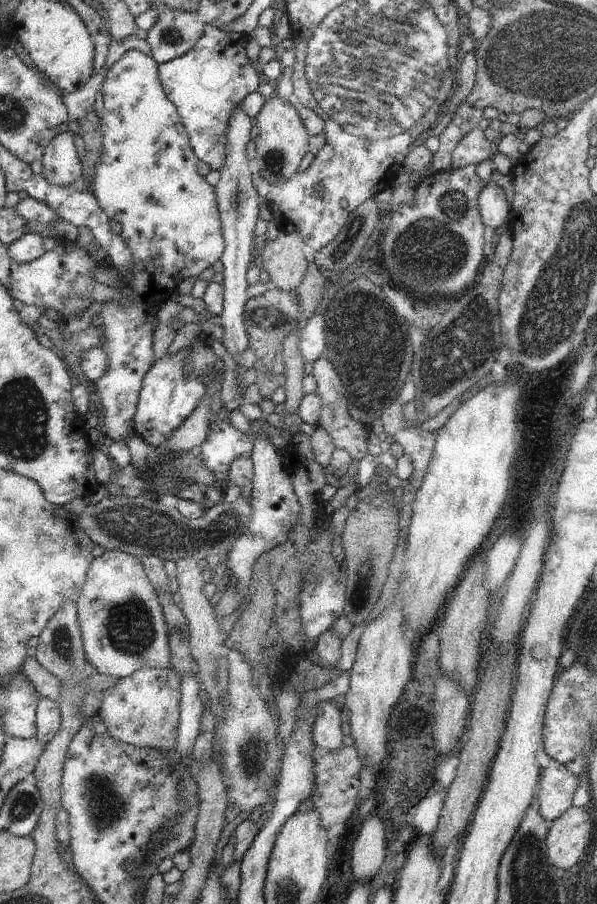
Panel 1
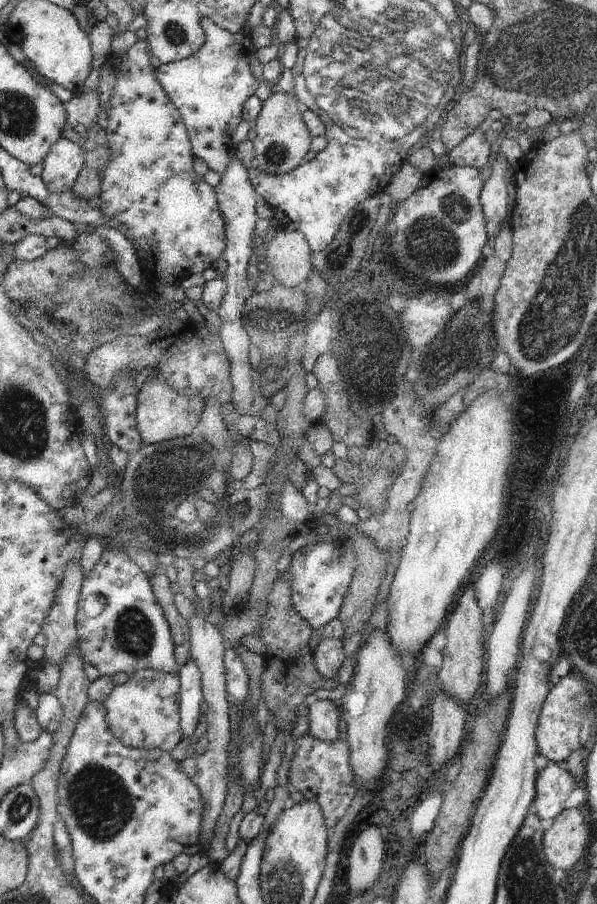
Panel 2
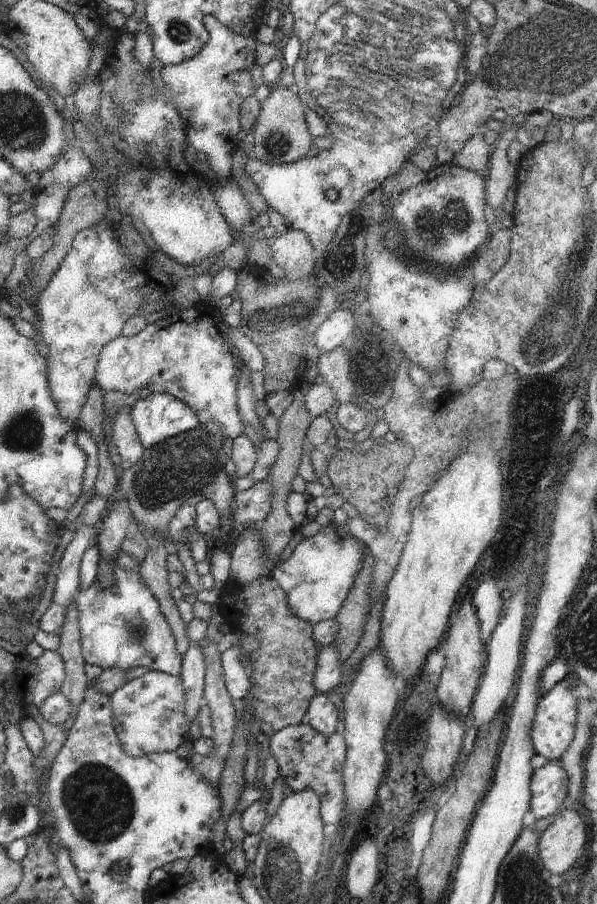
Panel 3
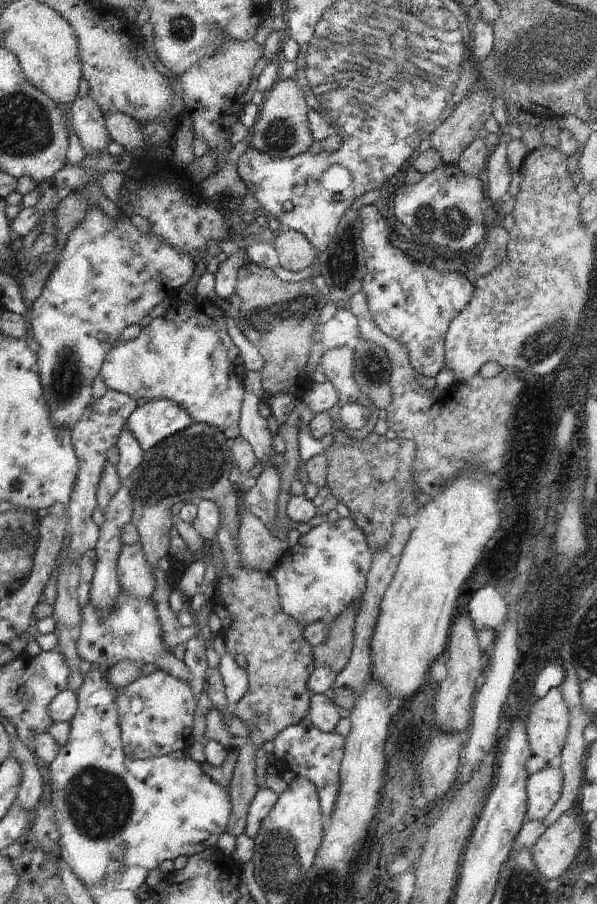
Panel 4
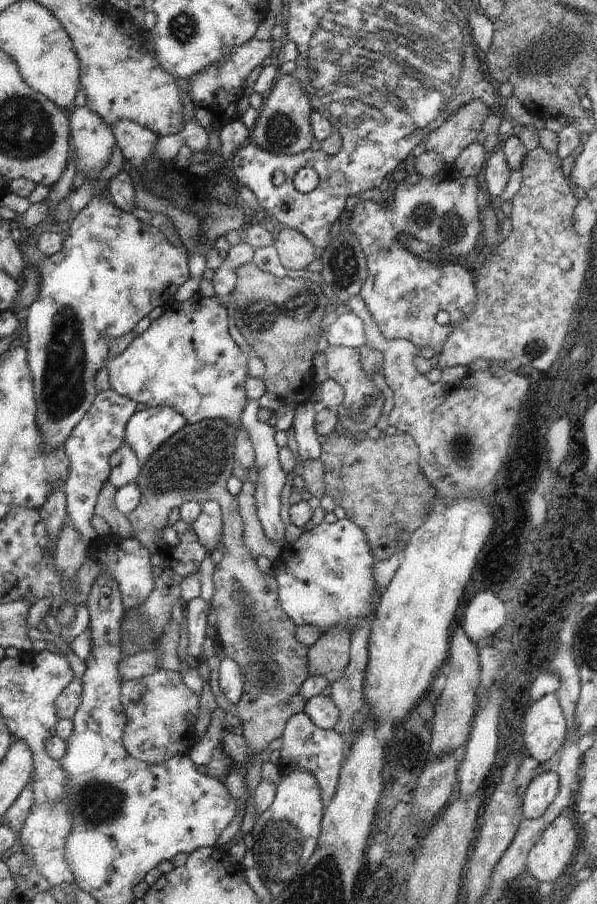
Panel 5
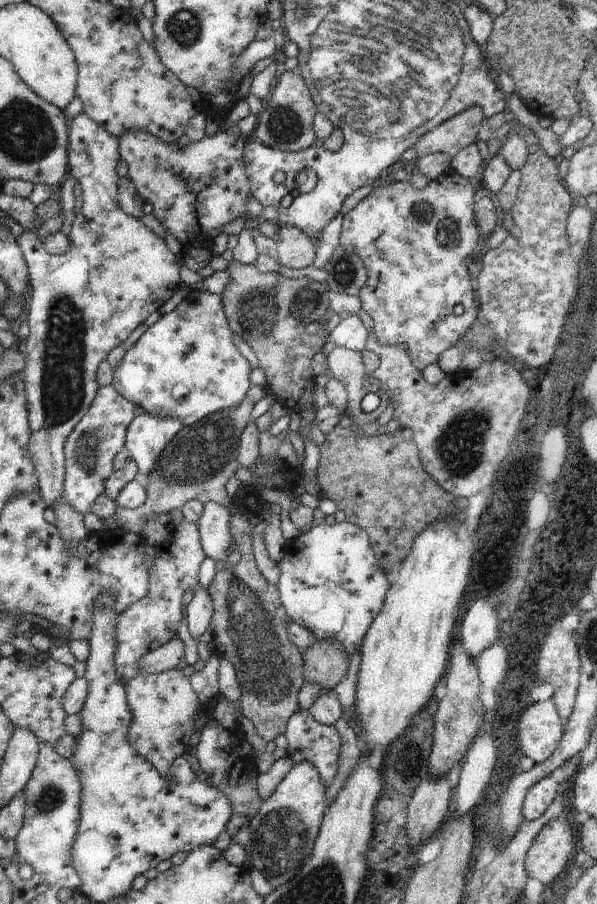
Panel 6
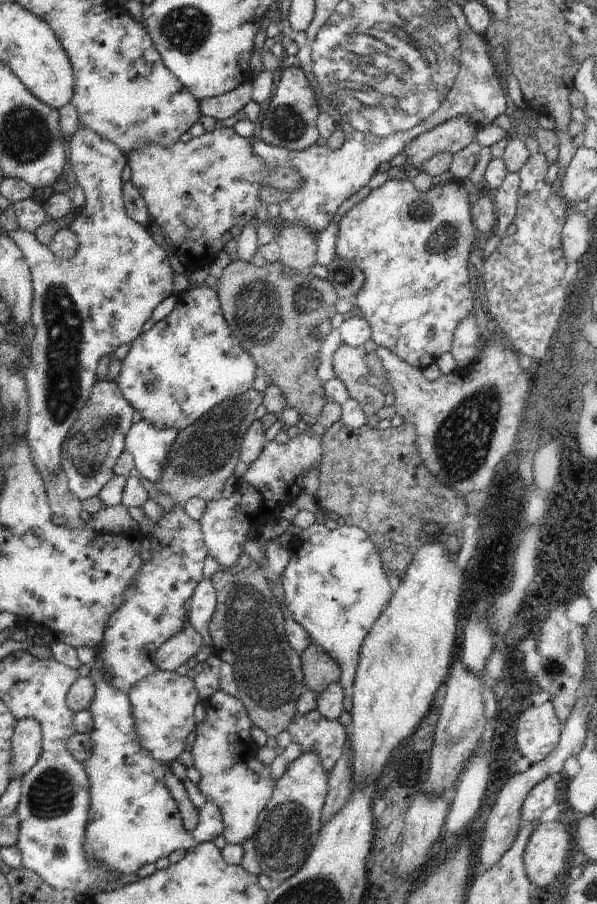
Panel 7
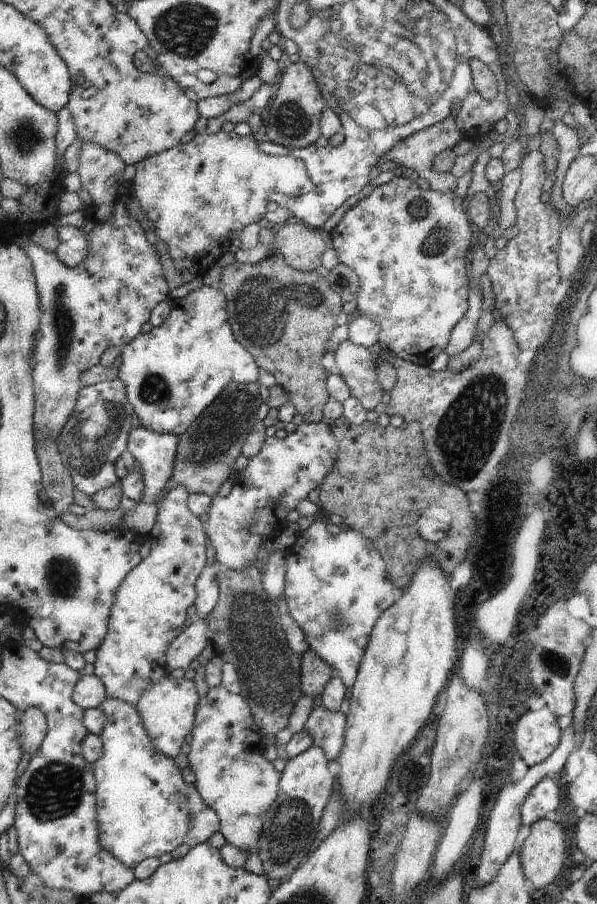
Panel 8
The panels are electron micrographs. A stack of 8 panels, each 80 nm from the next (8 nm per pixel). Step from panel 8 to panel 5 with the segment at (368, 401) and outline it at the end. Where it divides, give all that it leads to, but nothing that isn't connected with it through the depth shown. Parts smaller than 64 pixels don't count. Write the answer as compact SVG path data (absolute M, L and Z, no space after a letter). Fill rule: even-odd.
M329 346L325 350L325 359L327 360L327 372L330 379L335 380L344 391L344 400L334 412L337 414L337 420L342 423L345 432L355 438L365 437L366 432L376 426L378 418L381 416L382 408L386 397L381 390L381 384L372 382L360 366L360 353L358 349L348 347ZM371 396L374 401L372 405L365 407L365 398ZM354 413L362 413L364 420L362 422L353 419Z

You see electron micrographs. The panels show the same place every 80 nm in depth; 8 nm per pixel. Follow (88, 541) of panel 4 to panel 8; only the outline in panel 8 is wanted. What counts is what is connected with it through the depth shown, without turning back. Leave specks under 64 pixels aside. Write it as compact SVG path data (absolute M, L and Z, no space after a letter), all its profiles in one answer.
M118 378L80 389L75 409L56 440L60 458L69 470L74 487L92 496L119 484L114 462L127 451L134 413L126 396L125 384Z

